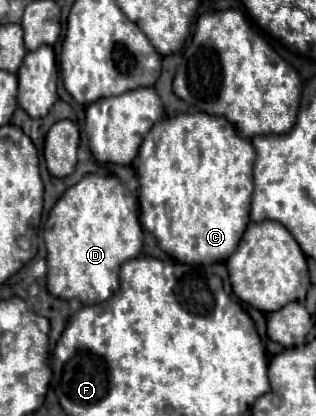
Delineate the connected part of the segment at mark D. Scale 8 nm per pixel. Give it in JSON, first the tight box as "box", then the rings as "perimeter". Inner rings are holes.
{"box":[43,175,143,305],"perimeter":[[[85,175],[77,185],[69,187],[51,209],[43,238],[47,249],[47,289],[53,297],[71,301],[79,299],[83,305],[107,301],[119,289],[119,269],[127,259],[141,253],[143,229],[139,223],[139,201],[115,175]]]}

